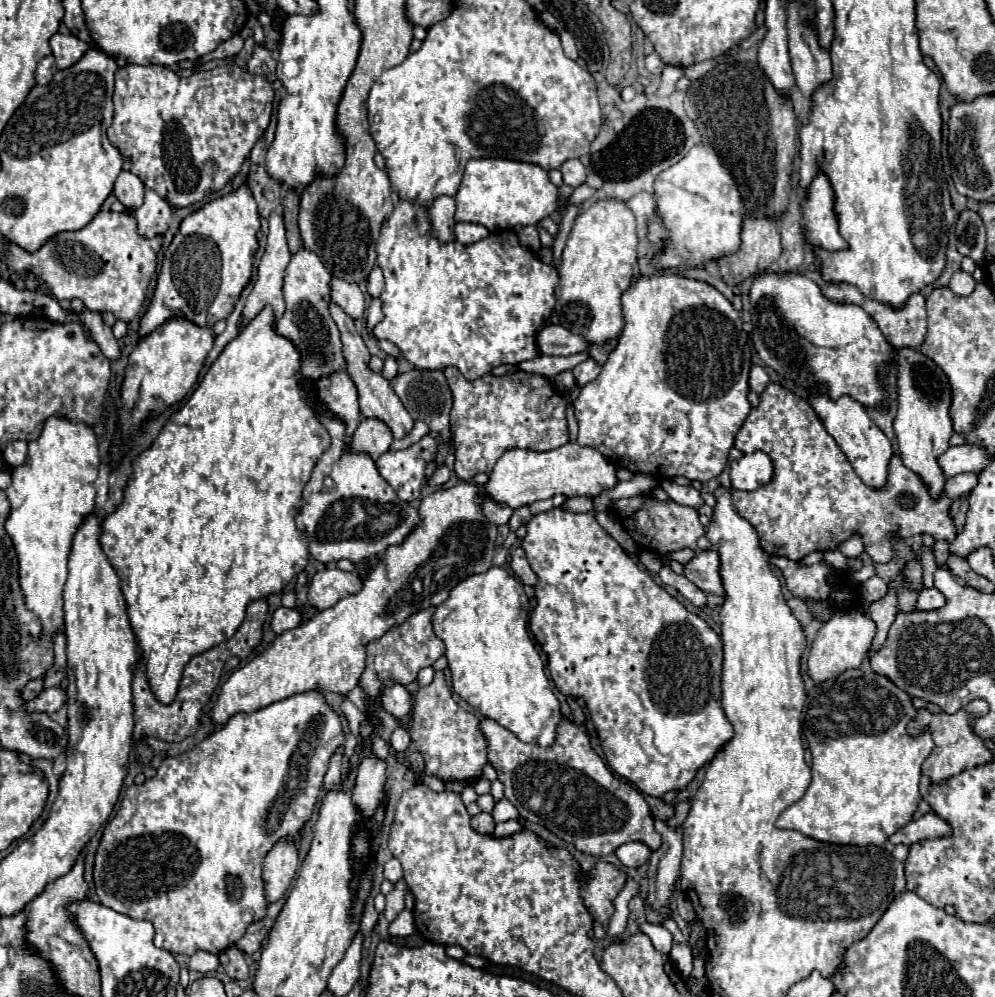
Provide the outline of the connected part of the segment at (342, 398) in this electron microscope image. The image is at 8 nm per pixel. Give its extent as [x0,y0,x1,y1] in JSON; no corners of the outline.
[316,372,360,442]

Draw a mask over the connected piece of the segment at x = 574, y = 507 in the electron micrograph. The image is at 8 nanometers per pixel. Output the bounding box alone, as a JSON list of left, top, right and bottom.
[562,500,594,512]

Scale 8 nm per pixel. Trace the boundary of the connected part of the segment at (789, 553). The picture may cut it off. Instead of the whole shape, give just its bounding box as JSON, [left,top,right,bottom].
[732,384,978,562]

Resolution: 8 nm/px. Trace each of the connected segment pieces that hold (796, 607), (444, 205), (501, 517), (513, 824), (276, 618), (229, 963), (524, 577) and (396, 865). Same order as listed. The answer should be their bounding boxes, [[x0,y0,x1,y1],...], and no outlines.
[[788,598,812,626],[428,196,456,242],[482,500,512,526],[494,820,522,838],[270,606,300,634],[220,946,248,980],[510,548,538,586],[384,858,402,882]]

